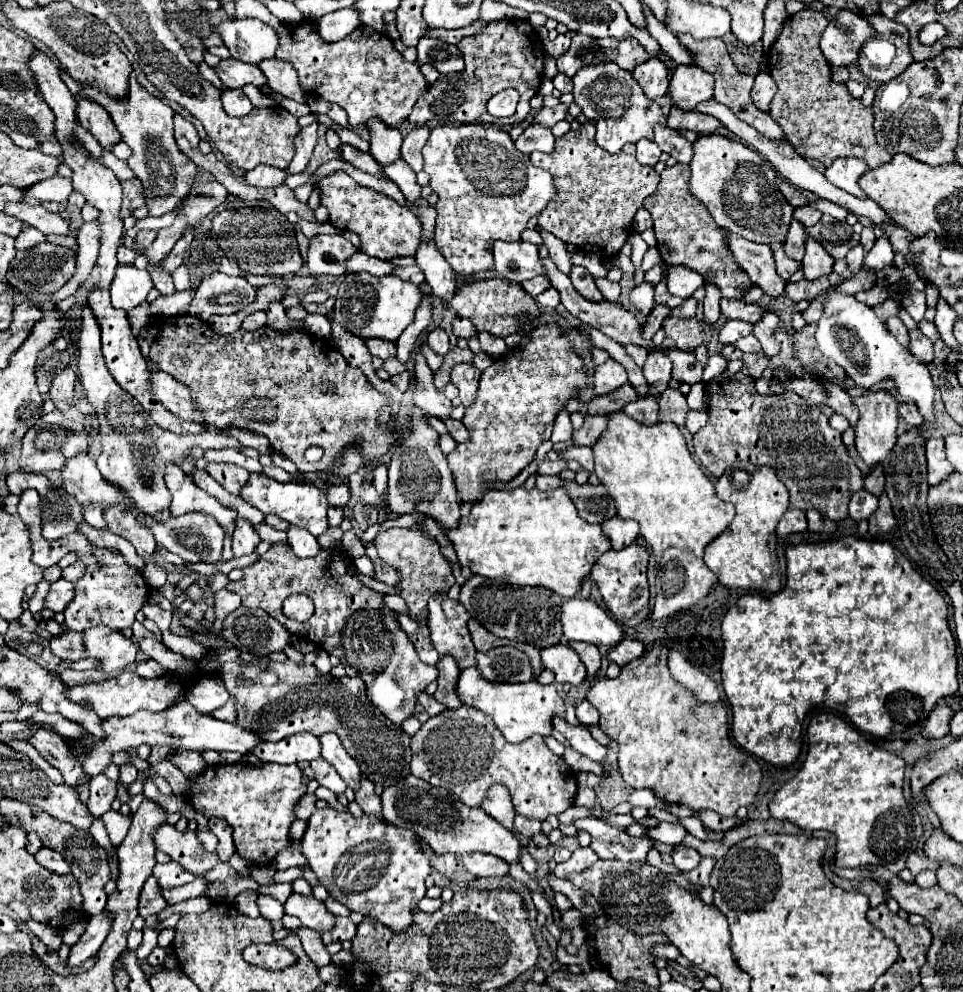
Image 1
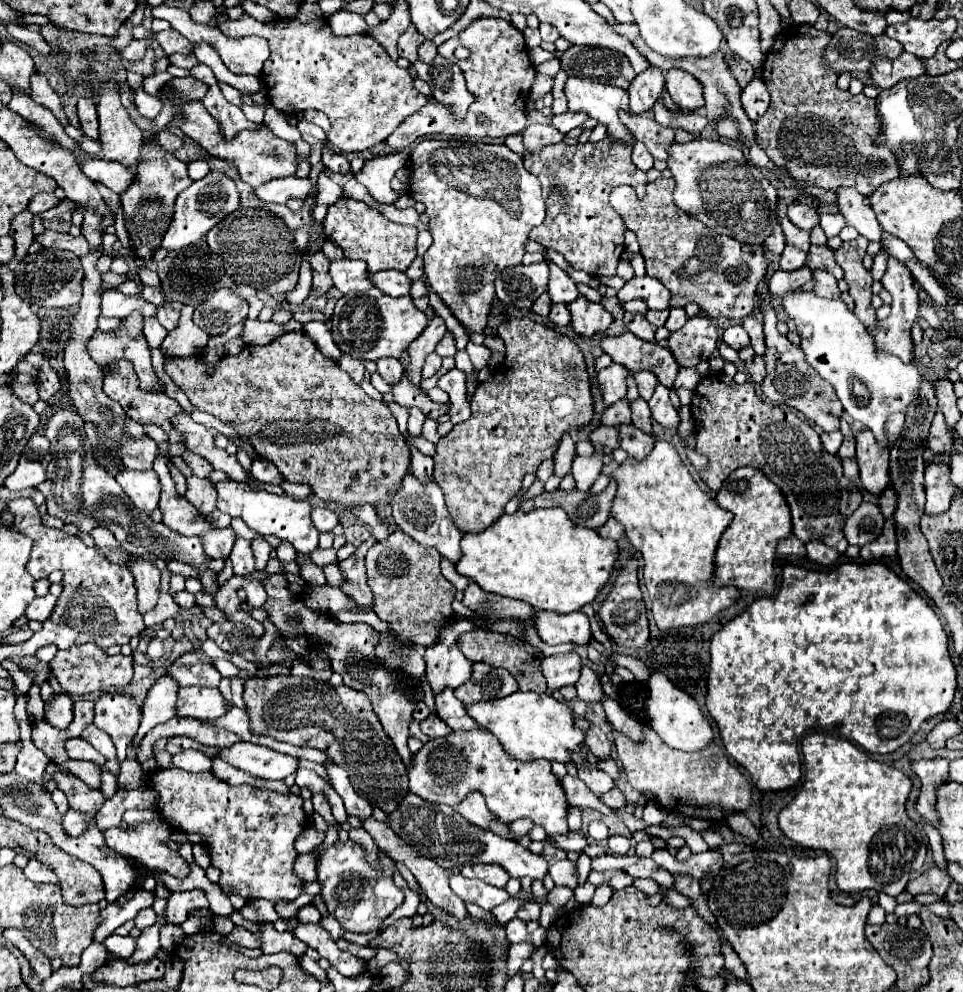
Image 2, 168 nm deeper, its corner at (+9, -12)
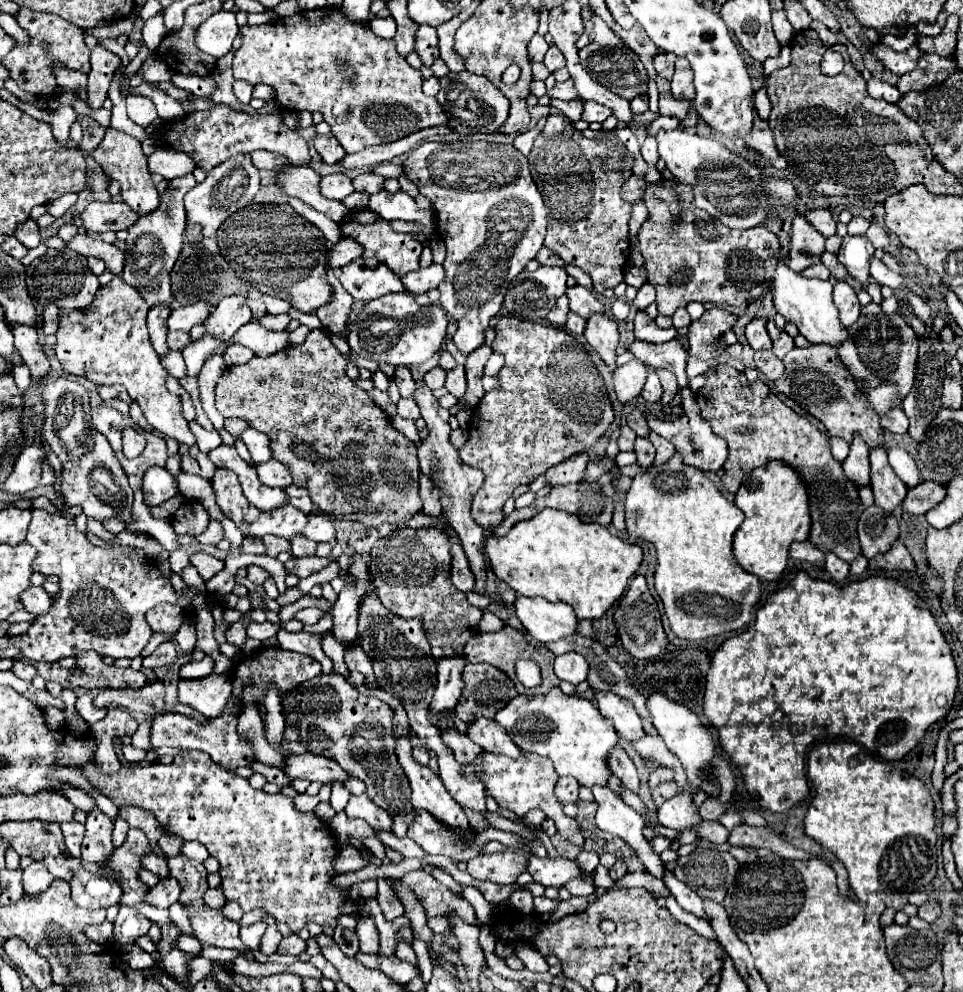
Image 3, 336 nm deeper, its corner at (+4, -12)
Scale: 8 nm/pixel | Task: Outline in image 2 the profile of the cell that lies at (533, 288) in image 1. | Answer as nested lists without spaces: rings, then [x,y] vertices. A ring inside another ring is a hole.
[[[547,292],[545,294],[541,294],[537,300],[535,300],[535,304],[533,304],[533,312],[535,314],[539,314],[539,316],[549,316],[549,312],[551,312],[551,298],[547,296]]]

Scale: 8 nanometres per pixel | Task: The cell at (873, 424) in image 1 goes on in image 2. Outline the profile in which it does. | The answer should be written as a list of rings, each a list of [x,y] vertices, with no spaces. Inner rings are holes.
[[[863,430],[855,438],[861,486],[869,494],[881,496],[881,492],[889,486],[889,452],[875,440],[871,430]]]

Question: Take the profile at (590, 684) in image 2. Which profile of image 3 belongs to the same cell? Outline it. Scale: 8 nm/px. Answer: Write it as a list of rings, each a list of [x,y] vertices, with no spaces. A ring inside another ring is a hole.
[[[592,688],[592,692],[594,692],[594,698],[598,702],[600,714],[614,722],[616,732],[626,742],[634,742],[634,740],[642,738],[642,722],[640,722],[640,716],[636,714],[630,700],[620,698],[612,692],[598,690],[598,688]]]

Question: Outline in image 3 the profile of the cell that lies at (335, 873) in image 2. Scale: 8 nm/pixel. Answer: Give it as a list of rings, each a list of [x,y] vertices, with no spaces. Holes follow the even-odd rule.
[[[358,916],[356,918],[356,934],[360,938],[360,950],[378,954],[378,928],[372,916]]]

